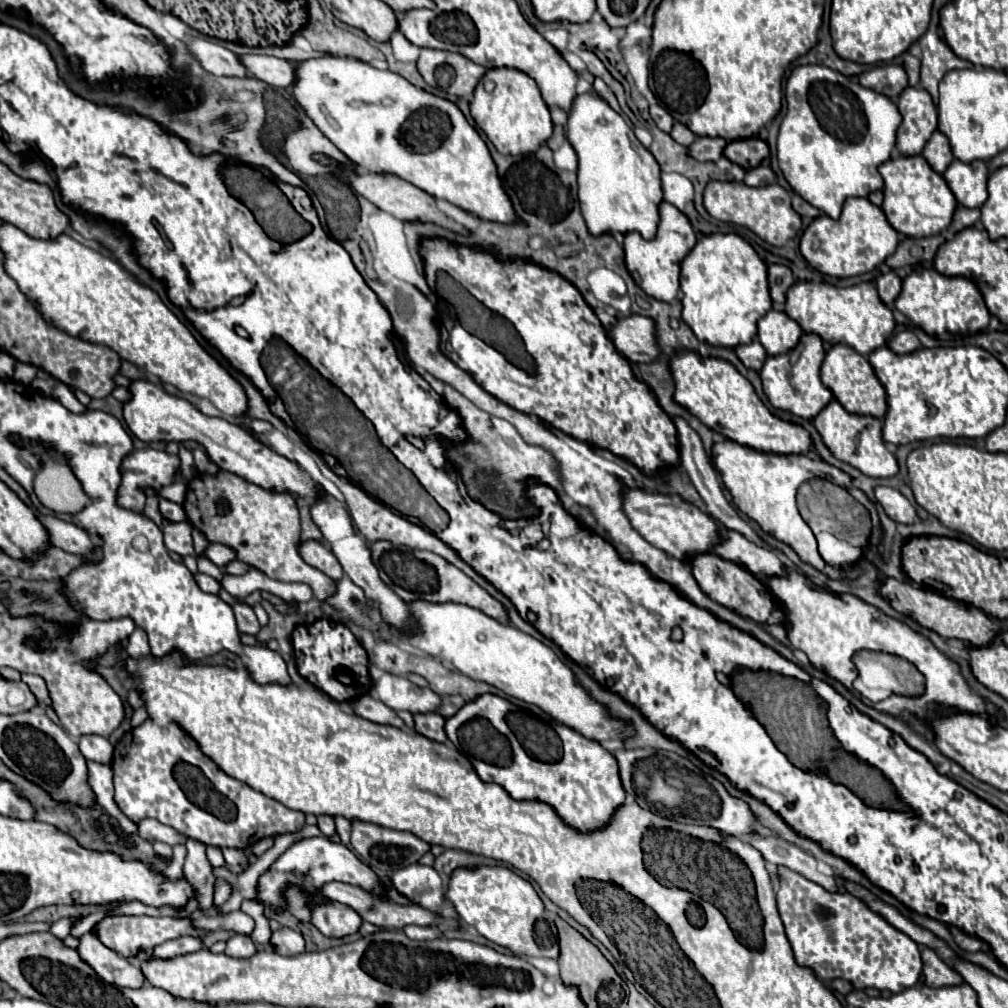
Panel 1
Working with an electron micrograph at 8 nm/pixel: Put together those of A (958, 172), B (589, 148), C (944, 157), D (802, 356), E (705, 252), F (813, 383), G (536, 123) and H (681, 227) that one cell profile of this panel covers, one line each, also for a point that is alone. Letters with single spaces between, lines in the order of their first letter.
A
B
C
D F
E
G
H

